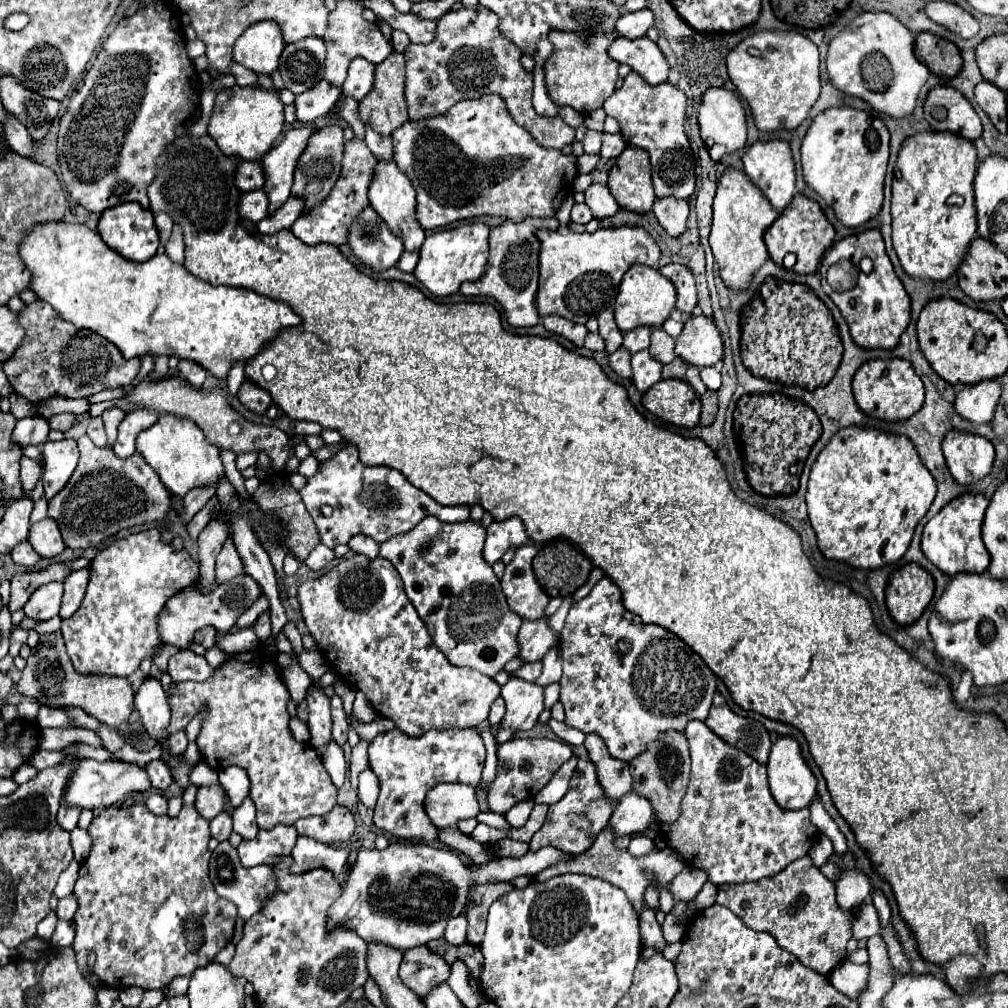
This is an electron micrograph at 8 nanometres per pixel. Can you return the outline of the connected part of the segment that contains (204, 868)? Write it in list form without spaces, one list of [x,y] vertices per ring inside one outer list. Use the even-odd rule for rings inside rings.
[[[197,786],[183,790],[183,808],[175,818],[155,816],[147,806],[137,804],[109,806],[103,808],[89,826],[93,844],[89,856],[81,862],[73,890],[79,902],[73,918],[77,926],[73,950],[83,974],[87,970],[87,952],[95,952],[97,960],[93,964],[93,972],[107,988],[165,988],[175,976],[191,976],[195,968],[213,962],[217,952],[233,936],[237,906],[221,898],[209,880],[209,820],[197,814],[193,806],[195,794]]]

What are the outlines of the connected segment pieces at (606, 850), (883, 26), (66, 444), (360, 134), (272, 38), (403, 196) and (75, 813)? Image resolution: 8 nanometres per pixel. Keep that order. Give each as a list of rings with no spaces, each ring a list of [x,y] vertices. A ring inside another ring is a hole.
[[[607,828],[607,830],[603,830],[603,832],[597,836],[597,840],[593,842],[593,846],[591,846],[587,852],[577,854],[577,856],[575,856],[573,860],[569,860],[569,862],[559,862],[559,864],[555,864],[555,866],[543,870],[541,874],[535,876],[535,880],[543,882],[543,880],[549,880],[549,878],[553,878],[553,876],[557,876],[557,874],[565,874],[565,872],[577,872],[577,874],[597,876],[597,878],[607,880],[607,882],[611,882],[613,886],[621,888],[621,890],[627,894],[627,898],[631,900],[631,904],[633,904],[633,908],[635,908],[637,914],[639,914],[639,910],[643,908],[643,892],[645,892],[645,888],[647,888],[653,880],[657,880],[657,882],[659,882],[659,892],[661,892],[661,894],[659,894],[659,906],[661,906],[661,910],[667,914],[667,912],[671,912],[671,908],[673,908],[673,904],[675,904],[675,900],[673,900],[671,894],[667,892],[667,884],[669,884],[671,878],[677,876],[683,868],[685,868],[685,860],[681,860],[679,854],[677,854],[675,850],[671,850],[671,848],[663,848],[663,850],[659,850],[659,852],[651,852],[651,854],[647,854],[647,856],[643,856],[643,858],[633,858],[629,852],[619,852],[619,850],[613,846],[613,832]]]
[[[863,12],[831,40],[825,60],[829,80],[841,92],[867,102],[875,112],[907,118],[913,114],[919,92],[929,78],[929,70],[913,54],[913,44],[915,36],[895,16],[887,12]]]
[[[63,438],[59,442],[45,442],[43,456],[45,456],[43,488],[45,488],[45,498],[51,500],[57,492],[65,488],[79,462],[77,442],[71,438]]]
[[[341,94],[341,98],[345,98],[345,104],[343,104],[339,116],[341,116],[343,120],[347,120],[347,124],[353,128],[355,136],[363,140],[363,138],[365,138],[365,126],[361,126],[361,122],[355,118],[355,116],[357,116],[357,102],[355,102],[353,98],[345,96],[345,94]]]
[[[273,20],[251,24],[233,46],[233,60],[255,72],[271,74],[279,66],[279,56],[285,48],[281,28]]]
[[[395,162],[377,164],[377,178],[373,180],[373,184],[369,188],[369,204],[375,208],[379,218],[389,226],[389,230],[393,230],[393,234],[397,234],[397,238],[401,238],[405,252],[419,252],[419,248],[425,242],[425,230],[421,230],[421,226],[417,226],[417,218],[413,218],[415,190],[413,190],[413,184],[409,182],[409,178],[397,168]]]
[[[61,804],[59,814],[57,814],[57,822],[59,822],[59,826],[61,826],[63,830],[73,830],[73,828],[77,826],[79,814],[81,814],[79,808],[67,808],[65,804]]]

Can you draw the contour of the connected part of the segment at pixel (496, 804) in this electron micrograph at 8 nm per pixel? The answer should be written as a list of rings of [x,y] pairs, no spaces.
[[[513,738],[497,748],[497,778],[487,788],[487,802],[491,812],[505,814],[511,806],[523,800],[531,800],[559,770],[563,762],[571,758],[571,746],[563,740],[549,740],[549,738]]]

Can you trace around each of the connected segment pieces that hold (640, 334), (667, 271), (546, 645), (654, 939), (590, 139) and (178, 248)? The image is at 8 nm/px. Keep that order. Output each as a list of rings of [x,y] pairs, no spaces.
[[[641,326],[641,328],[625,332],[623,334],[623,346],[625,346],[625,350],[629,350],[631,354],[637,354],[637,352],[645,350],[649,346],[649,342],[651,342],[649,334],[651,334],[649,326]]]
[[[667,264],[667,266],[659,268],[659,272],[663,276],[667,276],[677,288],[677,306],[675,308],[685,314],[691,314],[697,304],[697,288],[695,288],[697,284],[695,284],[691,270],[681,264]]]
[[[547,616],[533,622],[525,620],[519,630],[519,644],[521,644],[519,658],[523,658],[525,662],[541,660],[551,646],[557,646],[557,642],[559,636],[551,630]]]
[[[641,910],[639,928],[641,928],[641,942],[645,946],[657,946],[657,950],[661,952],[665,946],[665,940],[661,936],[661,926],[653,918],[653,910]]]
[[[587,130],[585,138],[583,138],[583,146],[585,146],[585,154],[599,154],[599,150],[601,150],[601,132]]]
[[[174,224],[171,236],[165,245],[165,254],[172,261],[182,264],[185,259],[184,248],[183,231],[178,224]]]

